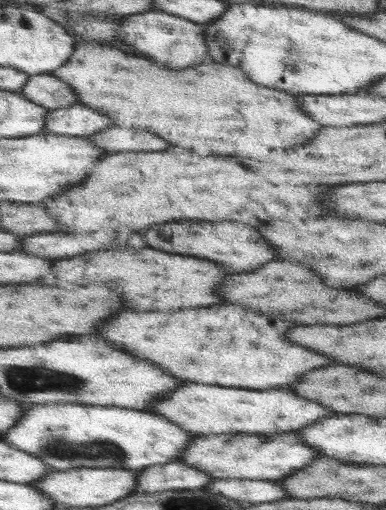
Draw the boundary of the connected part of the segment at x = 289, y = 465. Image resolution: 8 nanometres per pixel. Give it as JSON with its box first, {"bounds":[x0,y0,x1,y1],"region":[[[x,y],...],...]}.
{"bounds":[178,431,321,480],"region":[[[296,431],[285,433],[248,434],[228,433],[200,436],[193,441],[178,461],[184,461],[191,468],[208,472],[216,479],[277,480],[289,477],[305,469],[310,462],[321,457],[321,452],[301,439]]]}

